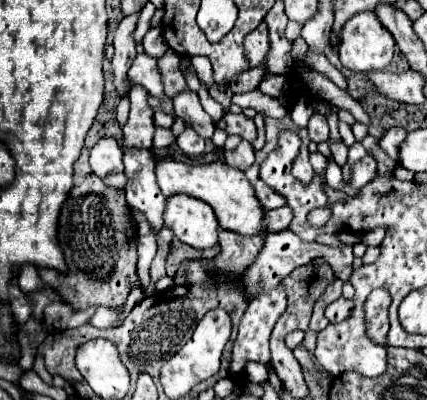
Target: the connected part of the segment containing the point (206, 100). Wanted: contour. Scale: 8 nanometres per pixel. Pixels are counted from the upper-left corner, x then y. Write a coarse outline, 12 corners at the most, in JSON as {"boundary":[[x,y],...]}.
{"boundary":[[200,87],[197,94],[206,113],[214,122],[223,116],[222,106]]}

